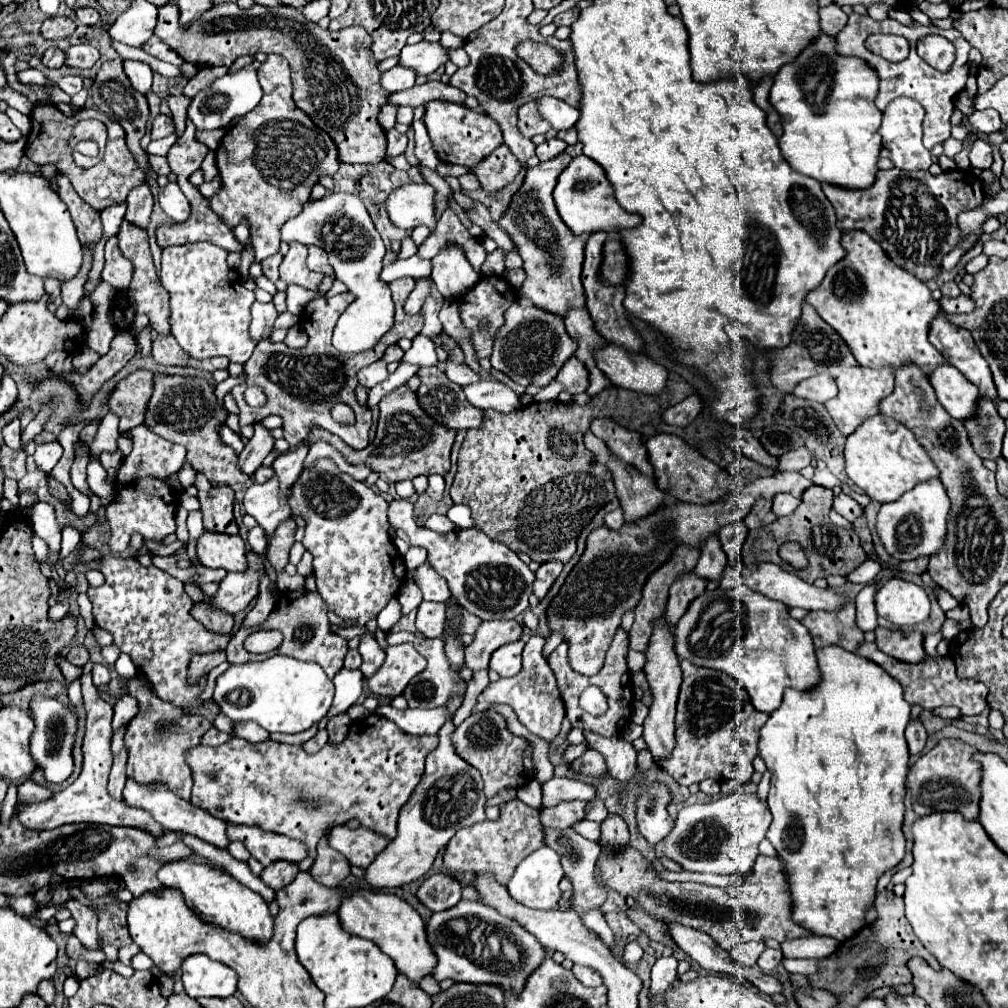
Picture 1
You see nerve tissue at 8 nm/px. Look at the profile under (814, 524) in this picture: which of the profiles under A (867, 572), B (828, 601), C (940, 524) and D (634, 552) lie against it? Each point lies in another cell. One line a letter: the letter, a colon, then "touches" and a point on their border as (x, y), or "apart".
A: touches (856, 567)
B: touches (782, 568)
C: apart
D: touches (806, 490)

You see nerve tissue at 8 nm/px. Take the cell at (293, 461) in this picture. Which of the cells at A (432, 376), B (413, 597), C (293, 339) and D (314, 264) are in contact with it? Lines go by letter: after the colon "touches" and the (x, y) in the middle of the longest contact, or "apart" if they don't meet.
A: apart
B: apart
C: apart
D: apart

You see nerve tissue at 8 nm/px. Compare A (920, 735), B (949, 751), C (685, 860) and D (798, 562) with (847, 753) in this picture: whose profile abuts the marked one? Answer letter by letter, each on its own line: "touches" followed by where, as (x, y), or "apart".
A: touches (905, 738)
B: touches (905, 780)
C: touches (771, 818)
D: apart

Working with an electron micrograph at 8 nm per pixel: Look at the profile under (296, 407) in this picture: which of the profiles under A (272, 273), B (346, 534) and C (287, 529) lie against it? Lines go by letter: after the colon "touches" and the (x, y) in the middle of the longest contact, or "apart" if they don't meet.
A: apart
B: apart
C: apart

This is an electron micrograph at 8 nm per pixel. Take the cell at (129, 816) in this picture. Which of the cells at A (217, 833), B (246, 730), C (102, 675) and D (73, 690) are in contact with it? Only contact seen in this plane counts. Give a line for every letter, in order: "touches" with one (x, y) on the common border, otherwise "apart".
A: touches (144, 810)
B: apart
C: touches (92, 681)
D: touches (80, 691)

